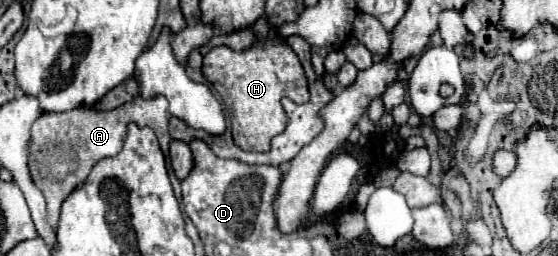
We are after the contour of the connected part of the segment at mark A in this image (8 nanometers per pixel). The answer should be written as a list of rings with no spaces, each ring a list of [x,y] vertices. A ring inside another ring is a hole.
[[[163,95],[153,99],[135,97],[133,101],[117,107],[115,111],[95,111],[91,107],[79,107],[75,111],[65,113],[43,113],[31,127],[31,143],[29,143],[29,173],[33,183],[41,189],[47,201],[47,221],[53,229],[59,223],[61,203],[71,195],[71,191],[85,183],[93,165],[105,157],[113,157],[121,151],[123,137],[127,133],[127,123],[137,123],[139,127],[151,127],[165,151],[166,166],[174,194],[179,201],[182,199],[181,181],[177,179],[171,167],[167,149],[169,149],[169,113],[167,99]],[[71,149],[75,151],[75,163],[71,163]]]

